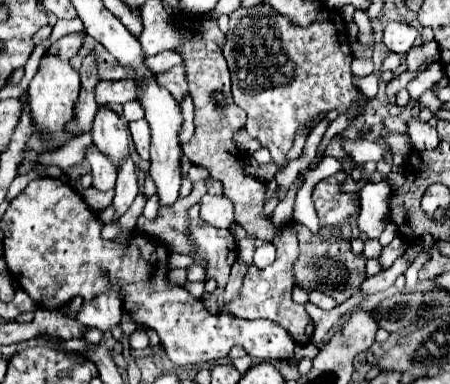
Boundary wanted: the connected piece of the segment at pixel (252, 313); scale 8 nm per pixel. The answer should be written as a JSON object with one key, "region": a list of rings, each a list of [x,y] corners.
{"region":[[[287,223],[281,229],[277,229],[277,233],[273,237],[273,245],[277,249],[277,261],[273,265],[269,265],[265,269],[257,269],[255,265],[249,265],[247,275],[245,275],[245,283],[243,283],[239,295],[229,303],[229,311],[231,311],[231,315],[245,317],[245,319],[271,317],[271,321],[285,327],[291,333],[291,337],[303,345],[313,335],[313,321],[305,313],[303,305],[299,305],[291,299],[291,289],[295,285],[293,267],[295,267],[297,257],[299,257],[299,241],[297,241],[297,231],[293,229],[293,225],[295,223]]]}

